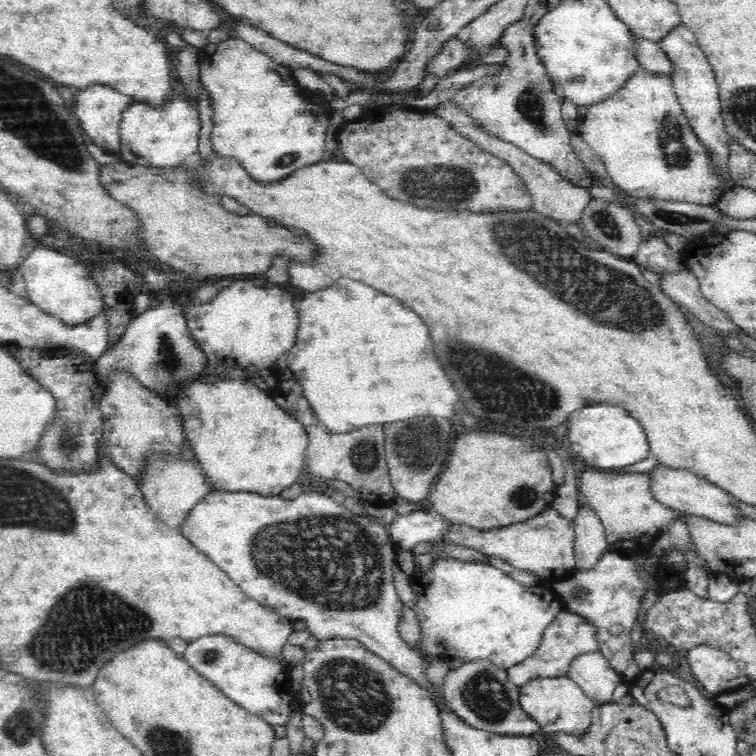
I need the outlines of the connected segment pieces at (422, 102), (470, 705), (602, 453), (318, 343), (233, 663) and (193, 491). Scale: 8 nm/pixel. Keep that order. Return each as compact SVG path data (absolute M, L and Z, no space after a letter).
M483 62L476 67L468 69L463 68L458 72L449 73L435 86L435 88L426 96L411 97L407 100L406 107L416 110L430 110L441 102L454 99L458 91L465 86L473 83L475 80L482 78L484 75L496 75L505 67L505 63L486 64Z
M478 658L450 669L442 681L441 690L450 709L470 726L504 735L529 736L538 732L540 725L530 716L519 701L519 688L507 677L507 669L491 660Z
M596 404L576 410L566 420L570 451L580 454L589 468L620 470L650 457L648 438L642 425L620 406Z
M340 280L297 302L300 324L295 345L276 362L284 375L298 381L318 420L334 434L359 430L368 424L386 425L414 416L452 418L460 392L444 372L430 342L430 330L418 314L402 306L396 298L384 296L372 286Z
M214 634L193 640L182 658L248 713L271 725L285 726L290 720L295 705L289 684L290 665L280 656L267 656L236 642L231 636Z
M186 443L184 448L184 458L154 458L150 462L150 468L146 470L141 478L142 493L148 507L153 510L156 517L164 521L170 528L178 528L185 523L191 510L196 508L206 496L208 496L212 486L208 484L205 474L202 474L201 466L191 447Z

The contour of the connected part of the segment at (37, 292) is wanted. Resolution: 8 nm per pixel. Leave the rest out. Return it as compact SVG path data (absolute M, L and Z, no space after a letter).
M38 246L20 264L28 298L44 312L61 318L66 324L82 324L103 311L104 292L91 271L78 262L79 258L68 256L68 252L56 252L52 248Z

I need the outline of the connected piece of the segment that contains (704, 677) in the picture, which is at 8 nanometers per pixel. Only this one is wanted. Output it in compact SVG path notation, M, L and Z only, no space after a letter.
M695 646L687 652L687 661L699 684L713 695L734 692L752 682L729 654L713 646Z

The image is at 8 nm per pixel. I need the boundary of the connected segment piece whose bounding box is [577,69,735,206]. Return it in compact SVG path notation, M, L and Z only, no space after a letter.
M646 69L637 70L622 90L618 90L604 102L578 106L578 133L604 161L607 176L625 196L647 201L678 201L697 205L716 205L719 198L735 186L730 172L721 176L713 162L711 150L700 142L693 131L679 98L674 91L672 79L666 75L655 75Z

